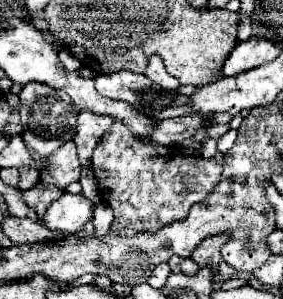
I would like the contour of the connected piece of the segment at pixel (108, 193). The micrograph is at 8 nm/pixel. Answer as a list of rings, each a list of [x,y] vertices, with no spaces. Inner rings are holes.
[[[114,121],[110,133],[100,139],[92,155],[92,171],[98,181],[100,193],[114,211],[112,229],[118,231],[120,235],[136,235],[140,231],[156,233],[160,227],[184,221],[188,217],[190,207],[194,203],[200,203],[200,199],[206,199],[214,191],[216,183],[220,183],[222,169],[224,169],[222,155],[204,159],[202,155],[184,155],[182,147],[164,147],[150,141],[144,143],[142,139],[136,139],[132,131],[128,131],[128,127],[122,127],[120,121]]]

